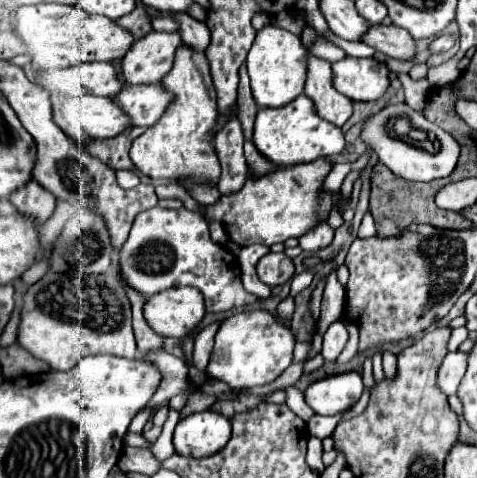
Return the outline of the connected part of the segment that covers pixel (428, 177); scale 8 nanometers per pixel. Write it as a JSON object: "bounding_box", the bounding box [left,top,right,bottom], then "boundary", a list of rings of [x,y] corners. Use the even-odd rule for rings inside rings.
{"bounding_box":[360,103,460,181],"boundary":[[[396,103],[396,105],[388,105],[384,107],[382,111],[378,111],[376,115],[370,115],[364,125],[362,125],[362,131],[360,131],[360,137],[364,143],[368,143],[368,147],[378,155],[380,163],[384,163],[390,171],[394,171],[398,177],[402,179],[408,179],[408,181],[432,181],[432,179],[438,179],[438,177],[444,177],[444,175],[450,175],[458,163],[458,157],[460,157],[460,145],[458,141],[444,129],[440,129],[438,125],[434,125],[432,121],[428,121],[424,115],[416,113],[408,103]],[[390,117],[408,117],[412,125],[428,125],[428,133],[432,133],[438,141],[440,141],[440,151],[438,153],[428,153],[424,149],[416,149],[412,145],[406,145],[404,141],[398,141],[398,139],[392,139],[388,137],[388,131],[386,131],[386,123]]]}

